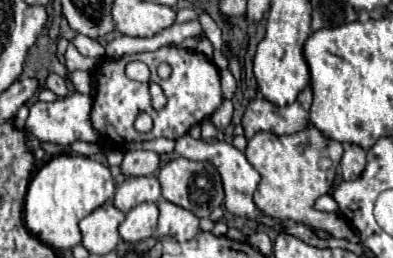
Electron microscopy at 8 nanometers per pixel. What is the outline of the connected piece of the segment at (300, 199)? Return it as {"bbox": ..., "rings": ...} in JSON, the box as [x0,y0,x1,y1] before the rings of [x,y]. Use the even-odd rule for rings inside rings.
{"bbox":[246,128,360,242],"rings":[[[306,128],[296,134],[286,134],[278,136],[274,132],[258,132],[254,138],[248,140],[246,146],[246,158],[248,162],[260,172],[262,180],[258,184],[258,190],[254,194],[254,204],[264,216],[270,216],[274,220],[292,220],[292,222],[302,222],[310,228],[326,230],[332,238],[344,238],[348,242],[360,242],[356,232],[348,226],[344,218],[338,214],[328,214],[328,212],[316,212],[314,202],[322,196],[328,194],[336,176],[336,164],[342,156],[340,144],[328,140],[318,128]],[[324,156],[334,156],[332,168],[330,170],[320,170],[318,160]]]}

